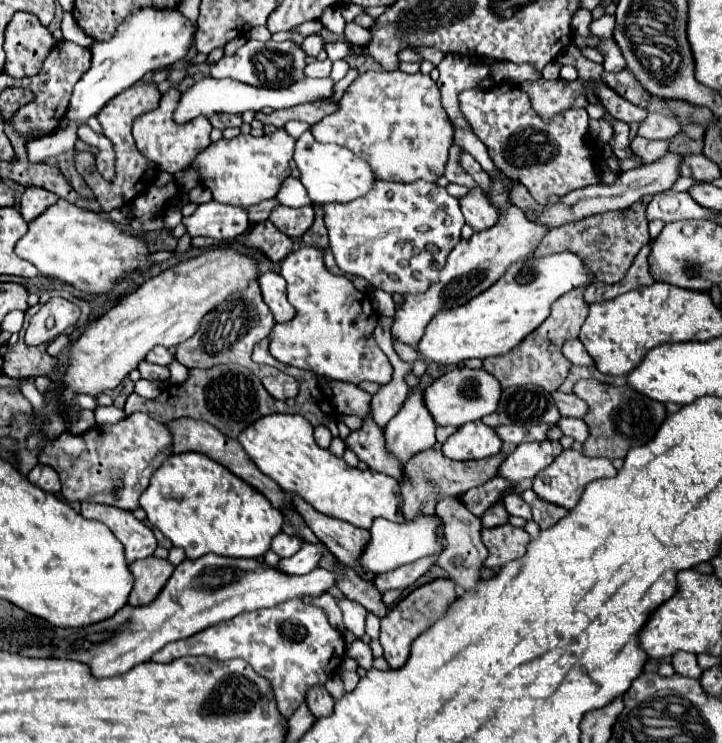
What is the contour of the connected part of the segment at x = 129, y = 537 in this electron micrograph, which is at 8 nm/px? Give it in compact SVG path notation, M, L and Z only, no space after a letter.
M82 503L80 513L86 519L94 519L94 521L100 521L110 527L110 531L124 545L128 563L154 555L154 551L158 547L154 533L142 521L138 521L130 511L124 511L118 507L108 507L108 505Z

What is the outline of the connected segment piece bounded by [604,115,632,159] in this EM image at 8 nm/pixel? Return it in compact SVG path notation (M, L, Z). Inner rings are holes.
M606 115L604 121L608 121L614 127L614 137L610 141L610 147L618 159L630 159L632 149L630 149L630 139L628 139L628 125L624 121L614 119L612 115Z

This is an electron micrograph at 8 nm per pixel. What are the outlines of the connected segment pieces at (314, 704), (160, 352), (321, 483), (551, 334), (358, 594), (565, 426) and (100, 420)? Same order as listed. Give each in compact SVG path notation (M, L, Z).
M322 685L322 687L310 687L310 689L306 691L306 705L308 705L308 709L314 713L316 719L328 717L328 715L332 715L332 711L334 711L334 699L332 699L332 695L326 691L324 685Z
M154 347L154 349L146 355L146 361L156 363L156 365L164 365L164 367L168 367L168 365L174 361L174 355L172 355L166 347Z
M268 415L246 427L240 445L258 465L258 469L274 479L286 493L308 501L322 515L348 521L360 529L372 527L372 521L384 517L388 521L404 521L400 511L400 485L376 471L360 471L334 457L328 449L320 449L314 441L314 427L300 415Z
M574 289L566 295L562 295L552 305L550 317L536 331L532 331L520 345L516 345L506 355L484 359L484 369L488 373L492 373L504 389L510 385L532 383L532 385L542 387L544 391L556 391L564 383L564 379L568 377L568 371L572 367L568 363L568 359L562 355L562 345L564 345L564 341L576 339L580 335L580 327L582 327L586 315L588 315L588 303L584 301L584 289Z
M348 569L348 575L336 583L336 587L346 595L346 599L360 603L366 611L384 617L388 613L388 607L382 603L382 593L368 581L364 581L354 569Z
M562 417L558 423L556 423L564 435L572 437L574 441L580 441L584 443L588 439L588 427L582 419L572 419L572 417Z
M114 405L98 406L98 409L94 410L94 415L97 425L118 423L118 421L122 421L126 417L124 410Z

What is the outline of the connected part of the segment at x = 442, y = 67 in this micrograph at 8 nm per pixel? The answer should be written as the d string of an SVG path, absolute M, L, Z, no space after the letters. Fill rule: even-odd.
M446 55L438 65L438 71L440 71L438 85L442 93L442 107L446 109L450 121L456 127L470 129L458 109L458 93L464 89L472 89L482 79L490 77L489 65L484 63L470 65L468 59L462 55Z

